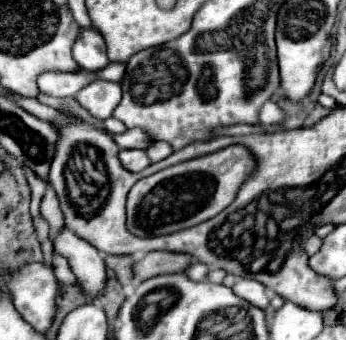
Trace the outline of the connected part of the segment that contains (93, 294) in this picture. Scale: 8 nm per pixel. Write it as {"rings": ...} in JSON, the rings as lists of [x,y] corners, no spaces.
{"rings":[[[63,230],[53,240],[53,250],[67,258],[71,272],[77,278],[77,286],[85,296],[91,300],[97,300],[105,294],[107,288],[107,270],[105,262],[99,256],[99,252],[79,236],[75,236],[71,230]]]}

